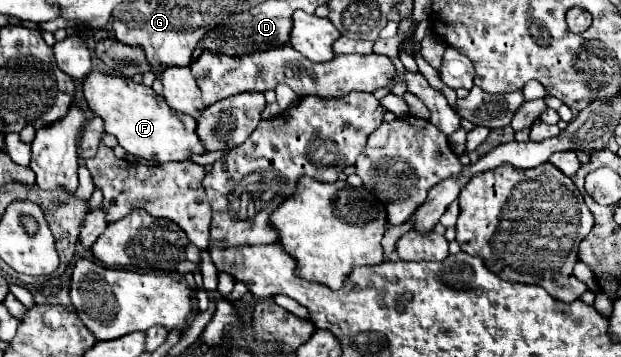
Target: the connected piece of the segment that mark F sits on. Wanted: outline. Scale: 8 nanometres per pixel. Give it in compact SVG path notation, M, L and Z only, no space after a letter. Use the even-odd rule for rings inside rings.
M90 72L84 78L84 98L88 108L104 120L104 132L112 134L128 154L164 164L172 160L188 160L192 154L204 152L202 142L196 136L196 120L168 108L162 96L140 82Z

